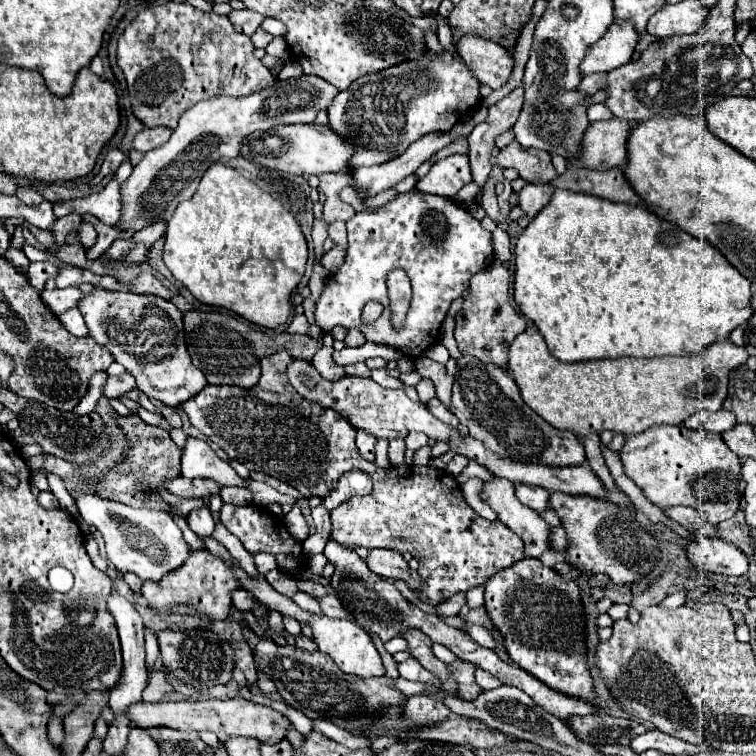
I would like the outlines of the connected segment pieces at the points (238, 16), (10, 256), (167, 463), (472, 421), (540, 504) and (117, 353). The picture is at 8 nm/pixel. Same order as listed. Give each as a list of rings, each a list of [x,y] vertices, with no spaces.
[[[232,9],[230,11],[230,15],[228,15],[228,19],[234,23],[234,25],[240,25],[242,29],[244,29],[244,33],[248,35],[248,37],[252,37],[252,33],[260,27],[260,23],[262,23],[262,15],[260,13],[254,13],[254,11],[250,11],[250,9]]]
[[[8,247],[8,251],[4,253],[4,257],[12,263],[12,265],[16,265],[20,271],[28,271],[28,265],[30,265],[30,261],[26,259],[26,255],[24,255],[24,251],[20,251],[20,249],[16,249],[16,247]]]
[[[138,415],[130,417],[118,417],[118,425],[124,429],[124,433],[132,439],[132,449],[126,453],[126,459],[116,465],[114,469],[104,473],[104,479],[96,485],[96,493],[104,499],[120,501],[130,507],[148,507],[148,509],[160,509],[166,513],[178,513],[188,515],[192,509],[198,509],[204,505],[202,499],[180,499],[176,495],[170,495],[166,489],[160,487],[162,479],[166,477],[178,477],[180,475],[180,449],[170,439],[166,429],[146,425]]]
[[[472,355],[458,359],[458,373],[452,387],[452,413],[468,427],[470,437],[484,443],[490,453],[498,457],[510,455],[518,463],[540,463],[548,467],[570,467],[586,461],[584,445],[570,431],[554,429],[538,413],[534,413],[522,399],[514,379],[494,367],[482,365]]]
[[[516,485],[516,497],[520,503],[532,507],[534,511],[542,513],[546,509],[550,509],[550,493],[544,491],[542,487],[530,487],[530,485]]]
[[[96,287],[92,293],[82,293],[82,299],[78,301],[78,309],[84,315],[90,337],[96,343],[100,343],[100,347],[106,347],[114,355],[114,361],[124,365],[126,371],[130,371],[136,377],[138,389],[142,393],[146,393],[148,397],[154,397],[170,407],[178,407],[186,399],[194,397],[206,385],[206,377],[202,375],[202,371],[198,367],[192,365],[192,359],[190,359],[186,343],[184,343],[182,311],[172,301],[156,297],[156,295],[118,293],[118,291],[108,291],[108,289]]]

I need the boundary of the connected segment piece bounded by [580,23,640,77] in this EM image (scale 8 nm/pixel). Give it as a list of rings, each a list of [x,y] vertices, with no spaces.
[[[612,23],[598,43],[590,45],[586,51],[586,57],[580,63],[580,75],[604,73],[628,63],[638,39],[640,35],[634,31],[632,23]]]

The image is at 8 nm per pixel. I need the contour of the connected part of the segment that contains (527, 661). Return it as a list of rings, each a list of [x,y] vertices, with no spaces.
[[[526,557],[486,579],[484,601],[490,621],[504,639],[508,657],[520,669],[562,695],[594,705],[594,679],[586,665],[586,613],[574,579],[564,581],[540,559]]]

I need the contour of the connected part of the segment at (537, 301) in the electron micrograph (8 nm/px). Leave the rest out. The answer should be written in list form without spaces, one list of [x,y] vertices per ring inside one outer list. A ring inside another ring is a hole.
[[[556,189],[550,203],[530,221],[530,225],[522,231],[522,235],[516,241],[514,247],[514,301],[520,307],[520,311],[534,321],[538,331],[542,333],[544,341],[548,343],[550,353],[556,359],[562,359],[566,363],[576,361],[590,361],[590,359],[604,359],[604,357],[664,357],[664,355],[688,355],[694,351],[704,351],[708,345],[728,339],[730,331],[738,325],[746,323],[752,317],[750,307],[750,281],[742,277],[728,261],[726,257],[714,249],[710,243],[706,243],[700,237],[694,237],[690,233],[684,233],[676,225],[658,219],[648,209],[640,205],[624,205],[624,203],[612,203],[593,195],[584,195],[573,191]]]

